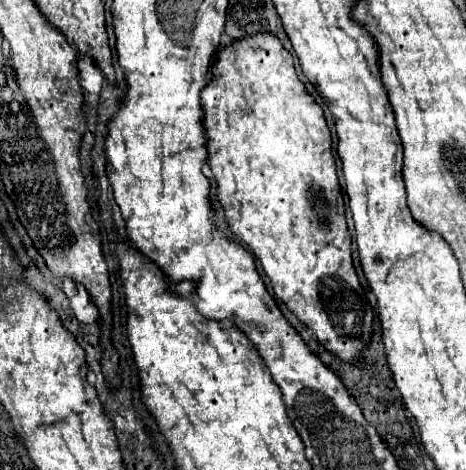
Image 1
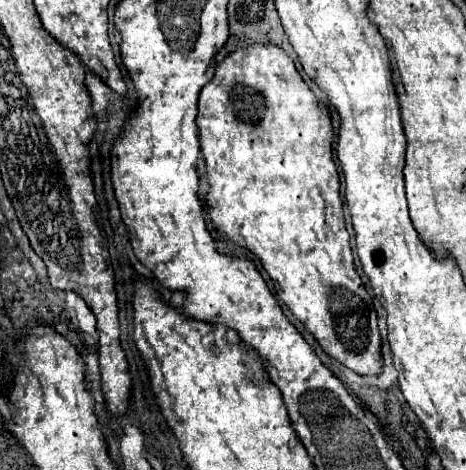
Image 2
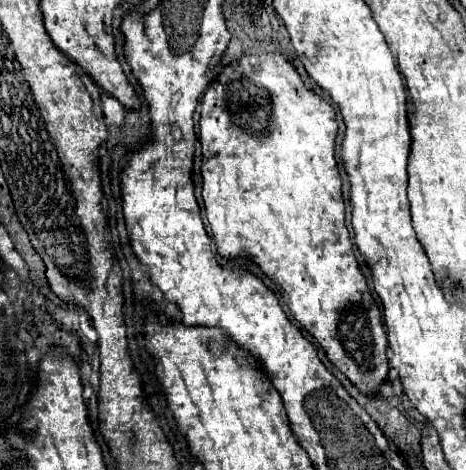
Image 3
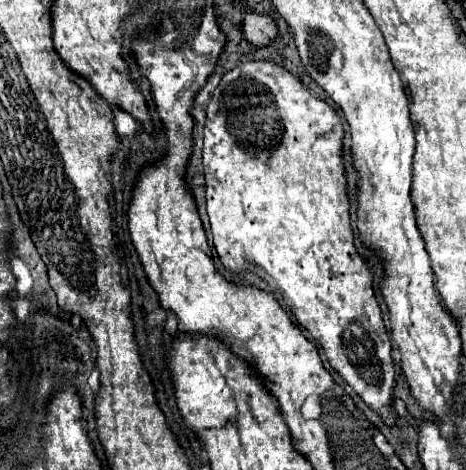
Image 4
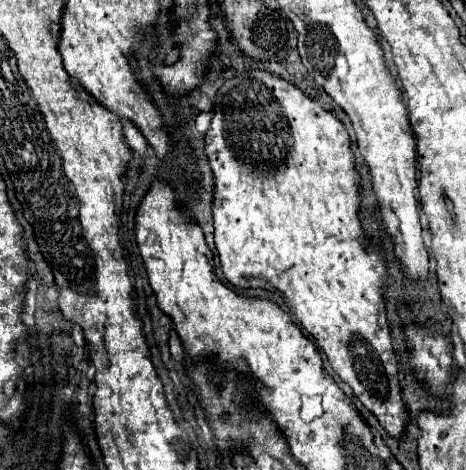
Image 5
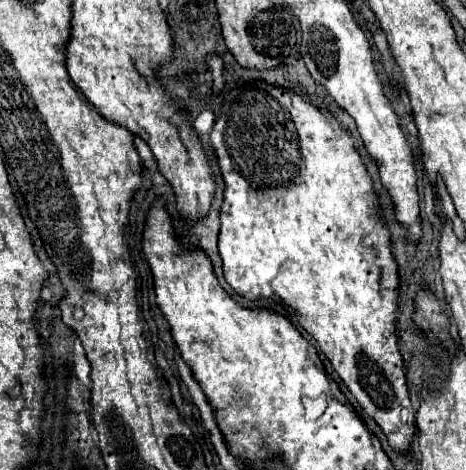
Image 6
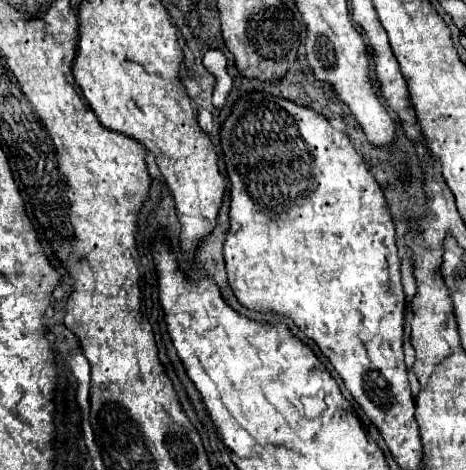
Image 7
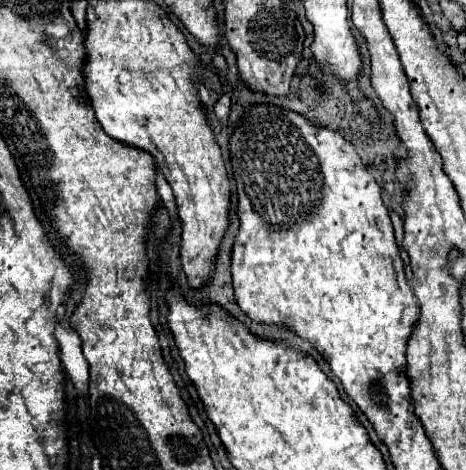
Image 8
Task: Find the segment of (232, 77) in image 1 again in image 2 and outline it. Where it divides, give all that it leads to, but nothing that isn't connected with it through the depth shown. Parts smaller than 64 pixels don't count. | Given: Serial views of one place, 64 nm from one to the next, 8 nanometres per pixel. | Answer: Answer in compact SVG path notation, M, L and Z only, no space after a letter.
M256 42L256 44L244 44L238 46L234 52L228 52L222 62L218 62L212 80L202 88L200 92L200 106L198 106L198 120L200 128L200 146L206 162L206 178L210 184L208 190L208 204L210 204L210 218L216 224L216 228L232 242L238 246L246 248L254 256L258 256L262 268L268 272L268 276L276 284L276 294L278 298L288 306L288 310L312 332L312 336L318 340L318 344L328 352L332 358L336 358L340 364L346 368L354 370L356 374L366 374L366 376L376 376L382 372L382 356L380 356L380 330L376 322L376 312L372 308L372 298L362 286L362 280L354 268L354 258L348 242L348 232L344 226L344 210L342 210L342 200L340 200L340 182L338 182L338 172L336 164L332 158L332 124L330 124L330 114L328 108L318 102L318 98L310 92L310 88L304 84L300 74L294 68L292 58L276 44L270 42Z

